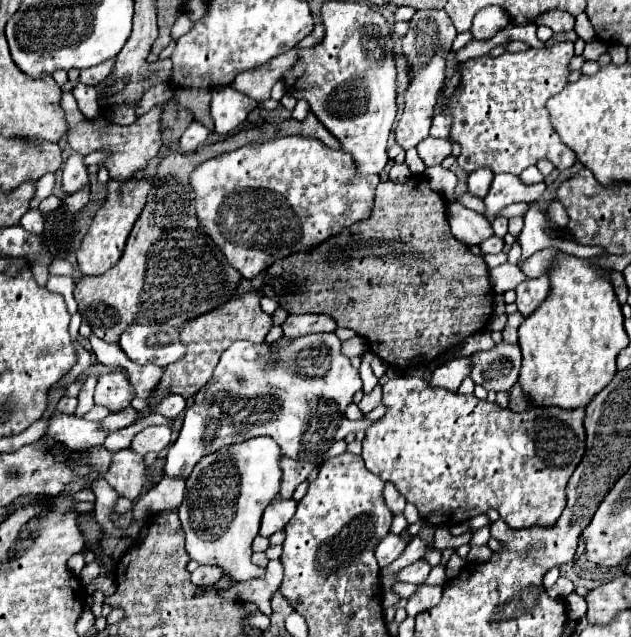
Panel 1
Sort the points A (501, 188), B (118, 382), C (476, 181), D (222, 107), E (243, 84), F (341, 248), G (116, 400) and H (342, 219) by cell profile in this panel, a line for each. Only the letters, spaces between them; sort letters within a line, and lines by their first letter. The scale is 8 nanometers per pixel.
A
B G
C
D
E
F
H

